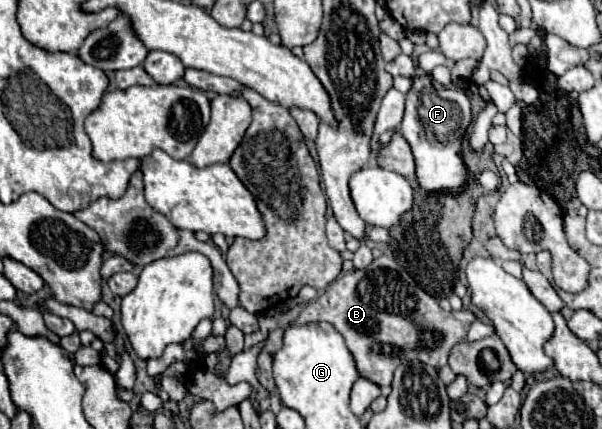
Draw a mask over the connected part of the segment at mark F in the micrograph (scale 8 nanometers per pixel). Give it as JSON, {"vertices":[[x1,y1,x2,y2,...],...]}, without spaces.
{"vertices":[[417,76,413,80,411,90,407,92,407,104,405,104,405,116,399,126,399,134,409,142,415,164,417,164,417,182,421,190,431,192,443,192,443,194,463,194,463,190,471,188,471,184,485,188,485,192,497,192,499,188,499,174,495,172,481,172,479,176,473,176,469,168,463,162,461,154,461,142,465,138,465,130,471,124,471,102,467,94,449,90,437,82,431,82,431,78]]}

